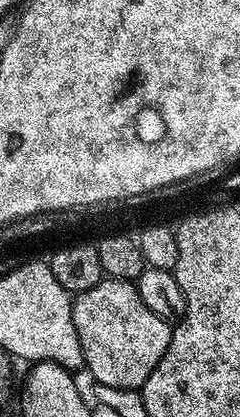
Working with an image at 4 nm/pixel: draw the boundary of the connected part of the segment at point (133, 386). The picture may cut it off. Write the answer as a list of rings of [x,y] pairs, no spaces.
[[[103,277],[99,285],[86,291],[76,292],[73,300],[73,320],[75,333],[79,333],[79,345],[85,358],[84,370],[93,374],[93,383],[111,385],[111,389],[138,390],[151,377],[155,365],[163,361],[163,353],[167,353],[167,345],[173,336],[173,327],[163,317],[151,313],[147,305],[137,295],[136,282],[127,279],[110,279]]]

